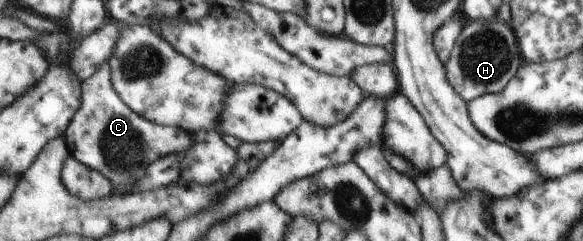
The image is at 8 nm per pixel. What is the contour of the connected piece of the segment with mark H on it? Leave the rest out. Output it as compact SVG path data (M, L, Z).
M497 18L466 25L446 68L450 84L469 103L480 96L503 92L524 64L514 29Z

